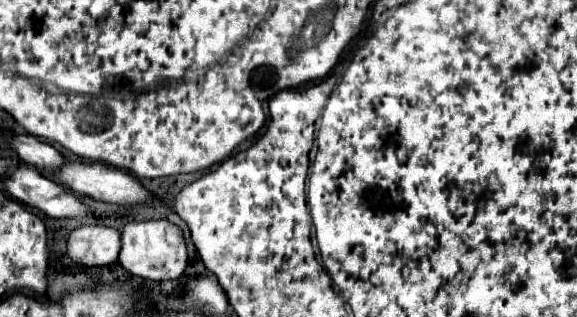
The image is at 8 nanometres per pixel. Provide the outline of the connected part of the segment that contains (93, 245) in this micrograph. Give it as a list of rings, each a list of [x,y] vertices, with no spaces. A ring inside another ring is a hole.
[[[81,225],[67,241],[69,257],[85,267],[101,267],[117,261],[121,251],[121,233],[101,225]]]

